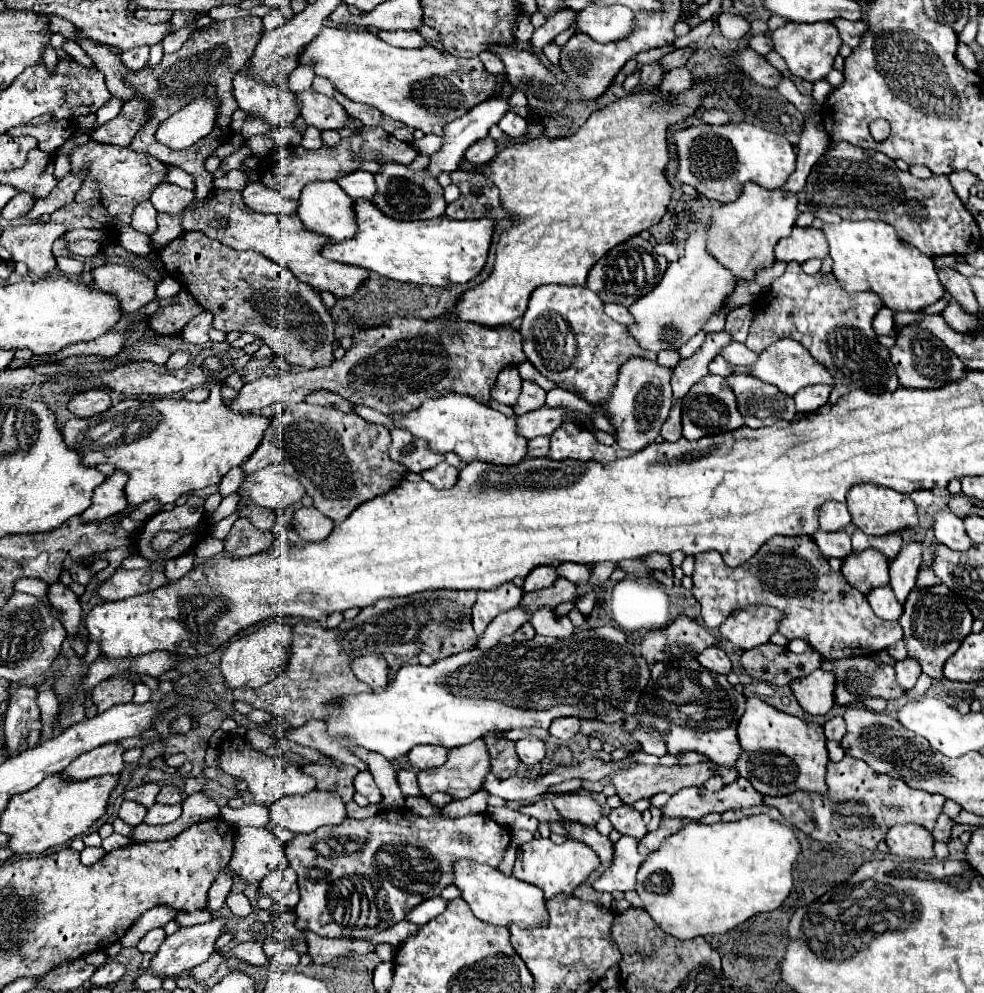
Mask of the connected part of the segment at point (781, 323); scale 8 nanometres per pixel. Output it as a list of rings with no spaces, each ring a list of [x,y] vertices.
[[[789,262],[785,274],[771,284],[767,294],[755,306],[755,318],[745,346],[759,354],[765,346],[775,342],[775,338],[801,342],[835,380],[829,400],[831,404],[855,388],[869,394],[893,392],[899,388],[895,364],[891,362],[889,350],[879,344],[873,330],[873,318],[883,306],[883,300],[873,292],[847,292],[839,286],[833,274],[817,272],[809,276],[801,270],[801,264]]]

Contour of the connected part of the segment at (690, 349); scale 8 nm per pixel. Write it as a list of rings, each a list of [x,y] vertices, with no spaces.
[[[699,332],[695,338],[691,338],[687,344],[683,344],[683,346],[681,346],[681,358],[693,356],[695,350],[705,342],[705,338],[707,338],[707,332]]]

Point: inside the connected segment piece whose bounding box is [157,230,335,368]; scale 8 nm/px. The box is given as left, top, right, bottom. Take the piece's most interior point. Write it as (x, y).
(245, 292)

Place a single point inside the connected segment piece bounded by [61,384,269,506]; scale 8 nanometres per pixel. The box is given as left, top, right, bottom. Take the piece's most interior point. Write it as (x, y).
(167, 447)

